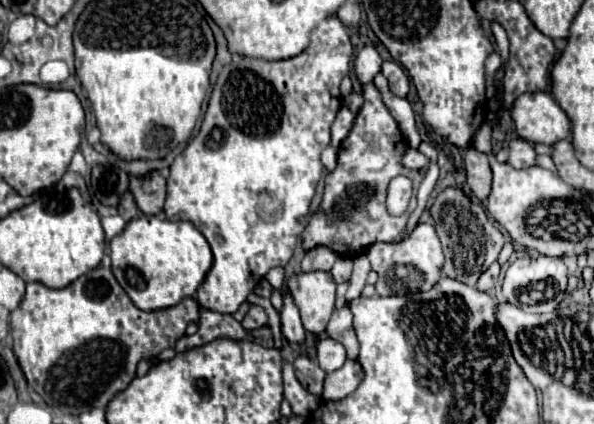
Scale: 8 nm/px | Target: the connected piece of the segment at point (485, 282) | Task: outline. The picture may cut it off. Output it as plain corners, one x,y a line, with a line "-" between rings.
493,263
477,281
477,289
479,291
491,291
495,285
497,285
497,279
499,279
499,263

